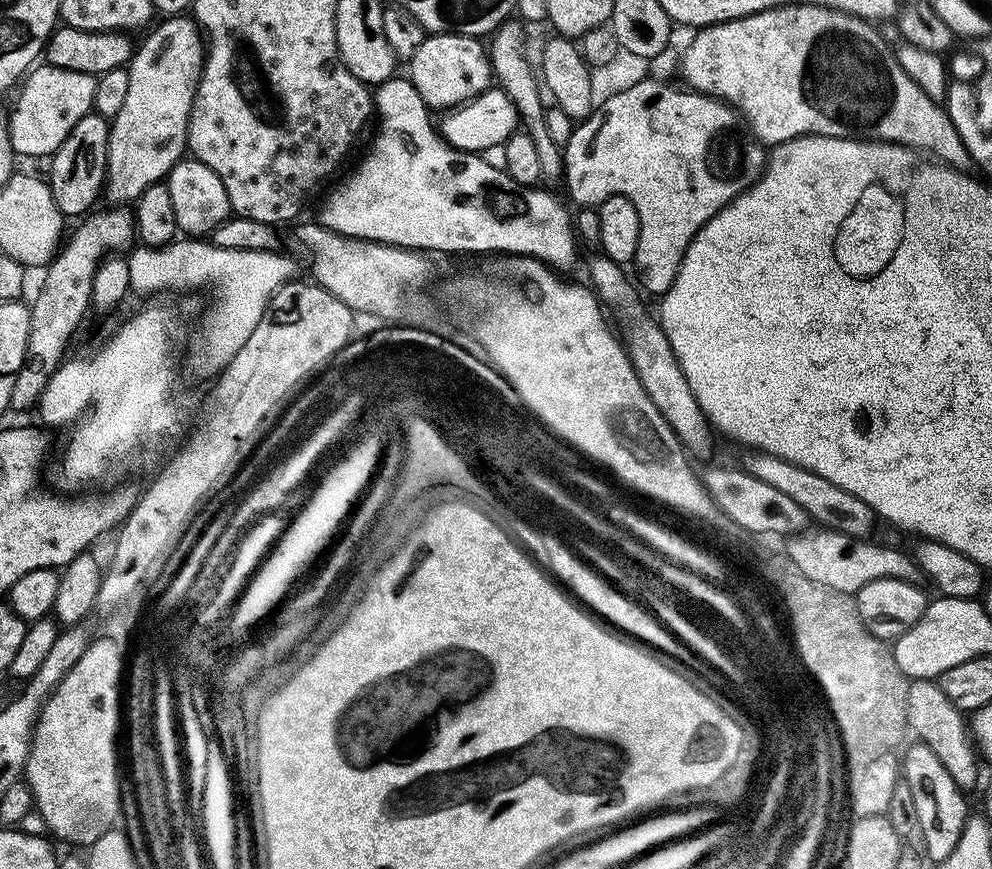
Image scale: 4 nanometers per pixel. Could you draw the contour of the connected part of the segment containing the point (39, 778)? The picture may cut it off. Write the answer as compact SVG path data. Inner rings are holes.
M93 639L62 682L44 704L36 728L28 761L24 763L23 779L32 791L35 811L45 820L49 833L68 844L91 846L102 834L113 831L122 816L120 793L122 780L116 777L116 731L122 728L122 648L110 639Z

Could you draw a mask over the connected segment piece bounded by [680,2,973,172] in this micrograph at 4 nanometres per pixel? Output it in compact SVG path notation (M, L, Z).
M819 2L812 4L781 3L779 8L771 8L765 12L755 12L737 20L727 20L721 24L711 24L708 28L701 28L688 44L684 57L680 60L680 76L685 85L694 92L705 92L708 96L715 96L726 104L731 104L742 117L743 123L748 123L747 131L765 146L785 144L799 136L842 136L853 140L882 140L893 144L902 144L905 148L923 150L931 154L939 163L947 164L958 172L968 172L973 167L970 154L958 138L958 130L954 130L954 122L950 122L947 111L939 103L927 97L926 94L911 80L897 60L897 53L882 40L877 29L869 21L856 14L840 12L837 8L824 8Z

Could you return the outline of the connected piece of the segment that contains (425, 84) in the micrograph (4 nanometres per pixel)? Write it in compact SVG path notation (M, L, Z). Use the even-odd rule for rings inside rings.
M457 32L425 35L422 46L414 50L410 64L411 82L432 110L451 110L457 105L466 104L487 91L494 80L485 45L477 37L463 36Z

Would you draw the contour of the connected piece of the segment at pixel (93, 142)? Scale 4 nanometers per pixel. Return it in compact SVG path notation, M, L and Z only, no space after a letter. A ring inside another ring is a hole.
M98 115L83 116L78 126L70 130L66 142L62 142L62 146L58 146L58 150L50 157L52 169L46 173L46 179L52 185L54 202L65 217L72 218L80 215L83 217L93 207L91 204L96 199L98 201L101 199L108 165L109 127L109 121Z

